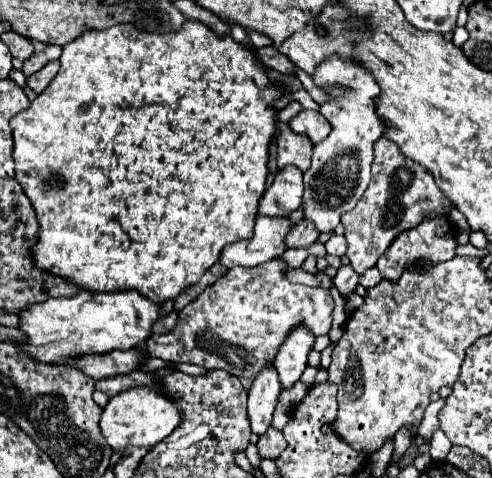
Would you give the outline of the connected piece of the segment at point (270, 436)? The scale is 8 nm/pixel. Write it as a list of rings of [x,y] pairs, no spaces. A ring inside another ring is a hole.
[[[273,426],[267,430],[267,434],[263,434],[257,442],[257,448],[259,448],[259,454],[261,458],[271,458],[275,460],[283,450],[285,450],[285,438],[279,430],[275,430]]]

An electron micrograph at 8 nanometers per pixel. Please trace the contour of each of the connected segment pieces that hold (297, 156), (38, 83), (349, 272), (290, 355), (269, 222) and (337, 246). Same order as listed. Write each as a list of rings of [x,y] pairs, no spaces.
[[[277,120],[277,166],[283,168],[287,164],[297,166],[301,172],[305,172],[311,164],[311,140],[305,134],[295,134],[287,124]]]
[[[51,60],[51,62],[45,64],[39,72],[35,72],[33,76],[27,78],[27,86],[29,86],[33,92],[41,94],[41,92],[49,86],[49,82],[55,78],[57,72],[59,72],[59,60]]]
[[[341,266],[341,268],[337,270],[335,278],[333,278],[333,284],[335,284],[335,288],[339,290],[341,298],[345,300],[349,294],[355,292],[355,288],[357,288],[357,284],[359,284],[359,276],[355,274],[355,270],[353,270],[351,266]]]
[[[295,328],[281,350],[275,356],[275,368],[279,374],[281,390],[289,390],[303,374],[307,366],[307,354],[315,342],[315,336],[307,328]]]
[[[257,216],[255,236],[245,242],[233,242],[223,248],[221,264],[229,270],[235,266],[255,268],[257,264],[279,258],[285,250],[285,236],[293,228],[289,218],[269,218]]]
[[[333,234],[331,240],[325,246],[327,246],[327,254],[333,254],[333,256],[341,258],[345,254],[345,250],[347,250],[347,240],[345,240],[345,236]]]

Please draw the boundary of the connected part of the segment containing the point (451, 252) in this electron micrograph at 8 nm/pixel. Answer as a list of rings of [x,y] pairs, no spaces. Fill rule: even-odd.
[[[437,216],[437,218],[427,218],[425,222],[421,222],[419,226],[401,232],[401,236],[397,236],[397,240],[387,248],[387,252],[379,258],[377,262],[377,270],[381,272],[381,276],[385,280],[397,282],[401,278],[401,274],[409,268],[409,266],[433,266],[437,262],[445,262],[451,260],[455,256],[455,248],[457,248],[457,240],[455,240],[455,230],[449,226],[445,216]]]

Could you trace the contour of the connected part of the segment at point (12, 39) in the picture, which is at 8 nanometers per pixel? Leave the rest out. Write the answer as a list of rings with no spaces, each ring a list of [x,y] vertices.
[[[13,30],[11,32],[3,32],[1,40],[9,46],[9,52],[13,56],[13,68],[21,70],[23,62],[33,54],[33,44],[25,36],[21,36],[21,34],[13,32]]]

